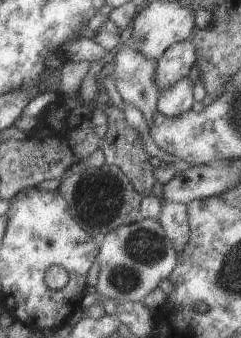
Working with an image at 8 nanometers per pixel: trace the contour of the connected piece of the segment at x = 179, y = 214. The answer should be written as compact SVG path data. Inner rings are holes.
M167 201L161 208L158 221L164 227L176 254L180 254L189 241L187 204Z

